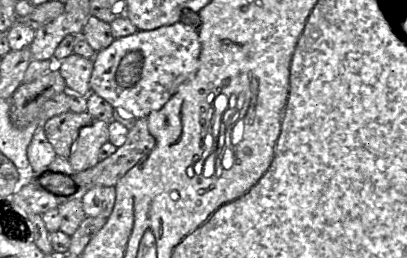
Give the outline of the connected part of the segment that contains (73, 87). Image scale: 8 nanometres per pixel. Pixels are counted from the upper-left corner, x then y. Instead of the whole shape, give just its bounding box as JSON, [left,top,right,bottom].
[57,53,93,96]

